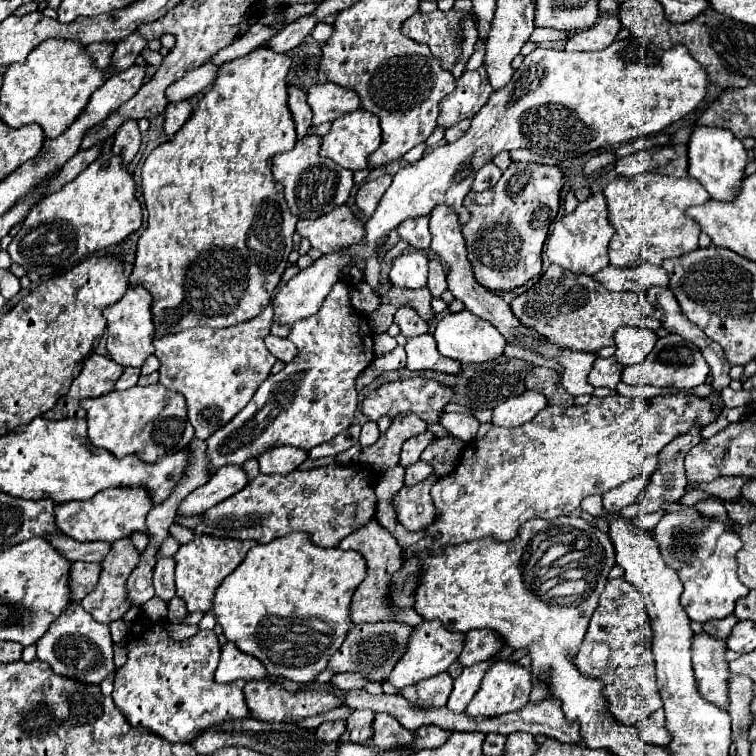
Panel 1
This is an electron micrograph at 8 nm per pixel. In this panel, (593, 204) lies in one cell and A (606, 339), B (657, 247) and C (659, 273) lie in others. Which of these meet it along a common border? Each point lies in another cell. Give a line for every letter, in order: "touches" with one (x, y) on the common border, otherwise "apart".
A: touches (571, 271)
B: touches (610, 226)
C: touches (601, 269)

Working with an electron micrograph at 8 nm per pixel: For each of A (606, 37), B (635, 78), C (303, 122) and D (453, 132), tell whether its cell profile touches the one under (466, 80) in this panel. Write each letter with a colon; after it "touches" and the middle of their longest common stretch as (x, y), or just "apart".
A: apart
B: touches (482, 105)
C: apart
D: touches (457, 122)

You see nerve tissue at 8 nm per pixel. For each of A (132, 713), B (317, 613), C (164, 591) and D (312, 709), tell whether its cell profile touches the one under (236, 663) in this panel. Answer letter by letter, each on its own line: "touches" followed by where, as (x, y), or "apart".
A: touches (217, 668)
B: touches (250, 655)
C: apart
D: touches (257, 679)

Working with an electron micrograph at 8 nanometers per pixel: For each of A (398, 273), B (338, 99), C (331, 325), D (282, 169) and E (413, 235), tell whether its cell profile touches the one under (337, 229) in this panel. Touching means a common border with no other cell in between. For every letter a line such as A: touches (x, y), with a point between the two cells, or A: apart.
A: apart
B: apart
C: apart
D: touches (323, 214)
E: apart

